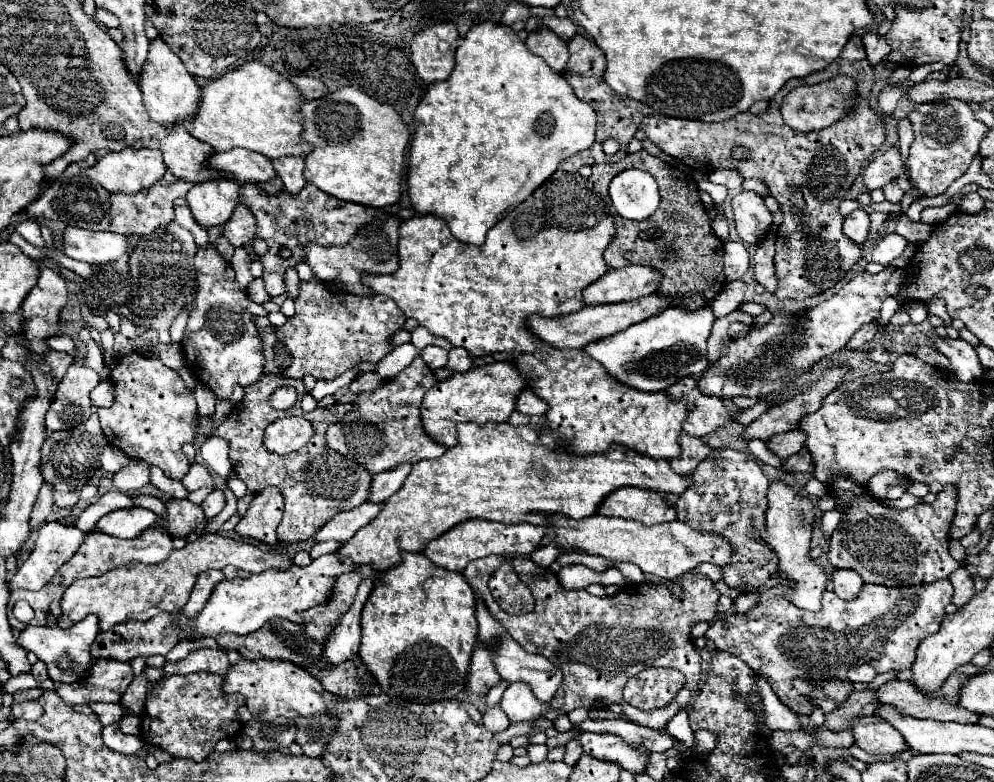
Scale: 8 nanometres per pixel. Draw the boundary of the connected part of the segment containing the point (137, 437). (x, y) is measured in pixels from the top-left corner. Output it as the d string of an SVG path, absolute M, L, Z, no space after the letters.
M131 351L123 357L115 359L115 367L111 369L111 383L115 385L115 401L109 409L97 409L101 429L109 441L109 445L121 449L131 459L141 459L149 465L157 465L171 479L183 479L189 471L189 459L183 455L183 443L193 443L197 439L197 403L191 389L187 389L185 381L169 367L161 363L157 355L141 355Z

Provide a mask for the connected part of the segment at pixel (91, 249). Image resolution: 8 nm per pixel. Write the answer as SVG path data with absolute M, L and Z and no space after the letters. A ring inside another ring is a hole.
M67 227L63 233L65 255L85 261L91 265L103 265L117 261L123 253L127 253L129 237L119 233L103 233L89 231L79 227Z

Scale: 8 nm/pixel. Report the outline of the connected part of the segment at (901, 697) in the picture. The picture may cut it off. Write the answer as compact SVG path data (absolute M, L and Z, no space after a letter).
M887 681L875 691L877 709L883 705L895 705L901 713L907 713L915 719L931 717L935 721L957 721L957 723L977 723L975 713L961 709L957 703L947 703L943 699L925 697L911 681Z

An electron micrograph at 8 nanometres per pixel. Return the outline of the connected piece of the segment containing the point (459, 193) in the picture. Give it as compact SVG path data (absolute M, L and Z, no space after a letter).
M491 21L487 23L479 23L473 25L467 33L467 37L463 39L463 43L457 47L457 59L455 59L455 69L449 75L449 79L439 81L439 83L431 83L421 105L415 109L415 133L411 139L411 147L409 147L409 165L407 165L407 187L409 187L409 199L411 205L417 213L431 213L431 215L439 215L447 221L453 237L461 243L471 243L471 245L483 245L487 231L509 211L515 209L519 203L523 203L551 173L555 173L555 169L559 167L559 163L571 155L575 155L577 151L583 151L587 147L591 147L591 143L595 141L595 111L589 103L579 101L571 89L571 85L559 75L553 73L547 63L533 55L525 43L521 43L517 39L517 35L507 27L507 25L493 25Z

